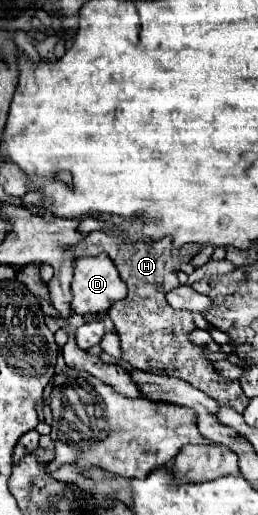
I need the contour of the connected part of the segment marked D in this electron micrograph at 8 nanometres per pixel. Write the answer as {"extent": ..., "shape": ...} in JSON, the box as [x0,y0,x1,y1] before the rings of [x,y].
{"extent":[73,254,127,314],"shape":[[[107,254],[79,258],[73,274],[73,302],[75,314],[99,314],[107,312],[113,302],[127,296],[127,284],[119,278],[119,272]]]}

